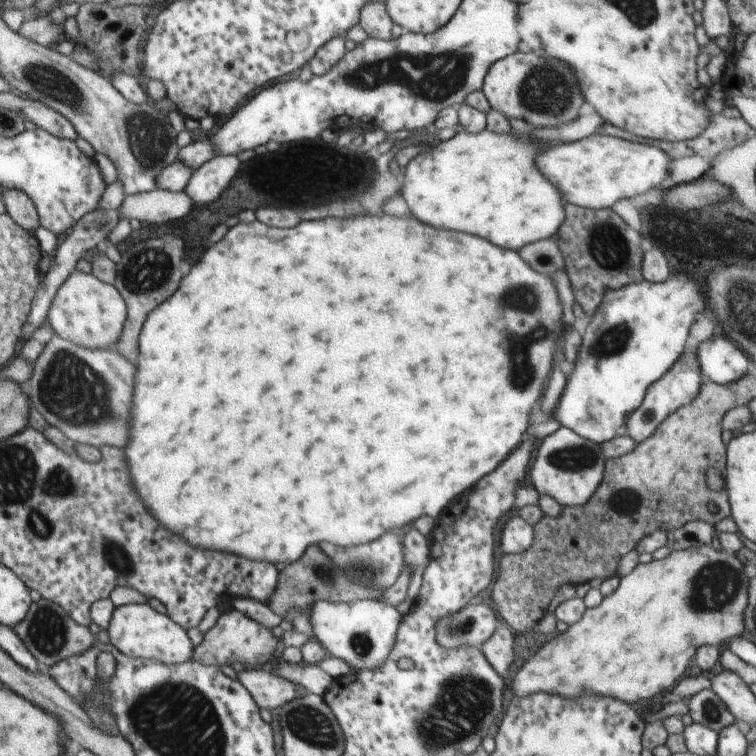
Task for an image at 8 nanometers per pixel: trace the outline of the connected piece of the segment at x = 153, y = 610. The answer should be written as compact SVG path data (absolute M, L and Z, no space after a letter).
M153 602L118 607L108 631L112 643L128 656L137 659L181 664L194 656L194 642L188 634L188 629L178 624L170 614L160 612Z

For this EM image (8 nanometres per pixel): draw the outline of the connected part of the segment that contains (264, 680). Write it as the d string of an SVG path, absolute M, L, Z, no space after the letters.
M244 668L237 678L246 687L259 708L272 710L294 699L299 699L296 683L277 676L265 668Z

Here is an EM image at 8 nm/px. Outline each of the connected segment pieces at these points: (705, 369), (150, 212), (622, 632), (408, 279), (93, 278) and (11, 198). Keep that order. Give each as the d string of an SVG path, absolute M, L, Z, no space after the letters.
M724 334L714 339L695 343L696 358L704 380L725 385L737 380L754 369L748 357Z
M155 190L144 194L126 195L119 213L126 218L137 218L142 222L164 224L182 220L194 212L194 198L188 192Z
M698 544L688 547L687 549L672 550L665 558L654 560L648 563L638 563L629 574L620 577L620 584L610 596L605 596L600 605L595 608L587 608L580 620L576 624L569 626L565 632L561 632L558 636L548 641L534 656L516 672L516 676L511 680L513 696L530 696L530 694L538 694L538 692L558 692L558 696L570 696L570 700L580 698L582 694L594 692L594 696L608 696L608 698L616 698L616 700L624 700L628 704L638 706L639 704L650 702L652 696L664 692L666 688L674 686L676 680L680 680L690 664L690 660L694 658L694 654L705 646L720 646L720 644L728 643L732 639L742 637L744 632L744 624L742 624L742 612L746 608L748 602L748 576L744 574L744 566L740 559L734 553L727 553L725 550L715 549L712 545Z
M382 214L382 216L356 216L356 218L348 218L348 220L344 220L344 218L326 218L326 220L314 220L314 222L302 222L302 224L298 224L298 226L296 226L296 228L286 228L286 230L280 230L280 228L270 228L270 226L266 226L266 224L262 224L262 222L252 222L252 224L238 224L238 226L233 226L233 227L230 227L230 228L229 228L229 229L228 229L228 234L226 234L226 236L224 236L224 238L222 238L222 240L220 240L220 242L218 242L218 244L214 244L214 246L210 246L210 248L208 248L208 250L206 250L206 252L204 252L204 256L202 256L202 258L200 258L200 260L198 260L198 262L196 262L196 264L194 264L194 268L192 268L192 272L190 272L190 274L188 274L188 276L186 276L186 284L182 284L182 288L180 288L180 290L178 290L178 296L172 296L172 298L170 298L170 300L168 300L168 302L166 302L166 304L162 304L162 308L158 308L158 312L156 312L156 311L154 311L154 312L153 312L153 315L152 315L152 316L149 316L149 319L148 319L148 322L146 322L146 326L145 326L145 327L144 327L144 330L142 330L142 344L141 344L141 346L142 346L142 360L140 360L140 368L138 368L138 392L136 392L136 394L134 394L134 424L132 424L132 432L130 432L130 444L128 444L128 448L126 448L126 454L128 454L128 460L130 460L130 474L132 474L132 476L134 476L134 486L136 486L136 488L138 488L138 492L140 492L140 496L142 496L142 500L144 500L144 504L146 504L146 506L148 506L148 508L150 508L150 512L154 512L154 516L158 516L158 520L162 520L162 524L166 524L166 528L170 528L170 532L178 532L178 536L182 536L182 538L186 538L186 540L188 540L188 542L190 542L190 544L194 544L194 546L196 546L196 548L204 548L204 550L214 550L214 552L222 552L222 554L232 554L232 556L242 556L242 558L248 558L248 560L258 560L258 562L272 562L272 564L286 564L286 565L288 565L288 564L290 564L290 563L293 563L293 562L294 562L294 560L298 560L298 559L300 559L300 558L301 558L301 556L302 556L302 555L304 555L304 552L306 552L306 548L308 548L308 546L312 546L312 544L320 544L320 542L332 542L332 544L340 544L340 546L354 546L354 544L362 544L362 542L364 542L364 544L366 544L366 543L368 543L368 542L372 542L372 540L376 540L376 539L377 539L377 538L380 538L380 536L382 536L382 534L384 534L384 532L386 532L386 530L392 530L392 528L400 528L400 526L404 526L404 524L408 524L408 522L412 522L412 520L416 520L416 518L418 518L418 516L424 516L424 514L426 514L426 516L429 516L429 517L430 517L430 516L438 516L438 514L440 514L440 515L441 515L441 513L442 513L442 510L444 510L444 508L446 508L446 506L448 506L448 505L449 505L449 503L450 503L450 502L451 502L451 501L452 501L452 500L453 500L453 499L454 499L454 498L456 498L456 497L458 497L458 494L460 494L460 495L462 495L462 494L463 494L463 493L464 493L464 492L470 492L470 488L476 488L476 484L478 484L478 482L480 482L480 480L482 480L482 478L484 478L484 476L488 476L488 474L490 474L490 472L494 472L494 470L496 470L496 468L498 468L498 466L500 466L500 464L502 464L502 462L504 462L504 460L506 460L506 458L508 458L508 456L510 456L510 454L512 454L512 452L514 452L514 450L518 450L518 448L520 448L520 446L522 446L522 442L523 442L523 441L522 441L522 440L526 440L526 436L530 436L530 428L534 428L534 424L535 424L535 422L538 422L538 419L539 419L539 416L536 416L536 418L534 418L534 412L540 412L540 408L542 408L542 399L543 399L543 396L544 396L544 391L545 391L545 390L548 390L548 386L550 386L550 376L554 376L554 360L558 360L558 348L554 348L554 344L556 344L556 336L558 336L558 340L560 340L560 342L562 342L562 332L560 332L560 320L562 320L562 308L560 308L560 302L558 302L558 294L556 294L556 290L554 290L554 286L555 286L555 284L552 284L552 280L554 280L554 278L552 278L552 276L548 276L548 274L540 274L540 272L536 272L536 268L530 268L530 264L526 264L526 262L524 262L524 260L522 260L522 258L520 258L520 252L519 252L519 251L518 251L518 250L517 250L517 249L512 249L512 250L502 250L502 248L498 248L498 246L494 246L494 244L490 244L490 242L486 242L486 240L482 240L482 238L476 238L476 236L468 236L468 234L460 234L460 232L450 232L450 230L436 230L436 228L432 228L432 226L428 226L428 224L422 224L422 222L418 222L418 220L416 220L416 218L412 218L412 216L408 216L408 218L396 218L396 216L388 216L388 214Z
M76 270L62 286L51 308L50 322L58 336L91 349L114 349L122 342L129 322L129 304L121 289L102 282L94 273Z
M9 189L4 195L4 203L7 207L7 212L22 225L22 228L26 228L28 232L35 234L38 227L42 226L38 207L26 192Z

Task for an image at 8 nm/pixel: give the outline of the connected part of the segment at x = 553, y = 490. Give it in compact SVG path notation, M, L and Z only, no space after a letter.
M566 427L558 428L553 434L546 435L540 443L541 450L538 451L537 460L532 468L532 487L536 488L539 494L551 496L562 506L584 506L593 498L597 488L604 482L606 458L602 456L601 445Z

